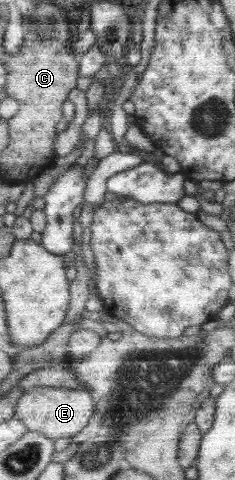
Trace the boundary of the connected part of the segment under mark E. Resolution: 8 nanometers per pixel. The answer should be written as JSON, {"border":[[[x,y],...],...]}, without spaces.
{"border":[[[39,387],[23,393],[23,398],[17,406],[16,417],[21,419],[28,431],[43,433],[49,439],[72,437],[87,425],[93,413],[93,399],[87,389],[57,389],[57,387]]]}

